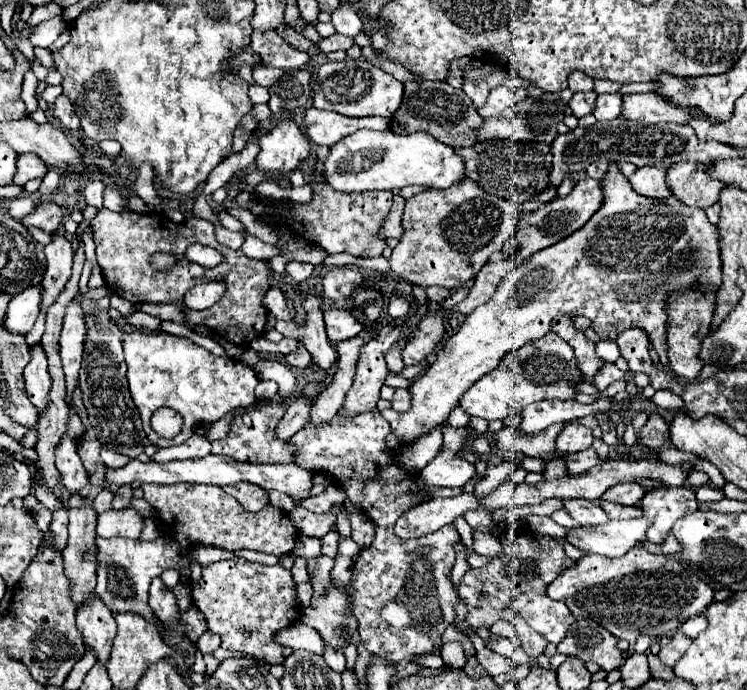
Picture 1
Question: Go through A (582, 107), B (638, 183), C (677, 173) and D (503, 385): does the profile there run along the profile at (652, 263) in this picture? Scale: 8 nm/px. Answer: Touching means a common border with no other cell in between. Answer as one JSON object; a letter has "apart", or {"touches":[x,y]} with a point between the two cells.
{"A":"apart","B":{"touches":[634,189]},"C":{"touches":[686,204]},"D":{"touches":[475,382]}}

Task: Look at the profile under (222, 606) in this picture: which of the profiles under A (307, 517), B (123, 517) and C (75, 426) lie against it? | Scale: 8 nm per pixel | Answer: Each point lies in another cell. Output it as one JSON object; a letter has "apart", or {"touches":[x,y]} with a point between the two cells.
{"A":"apart","B":"apart","C":"apart"}

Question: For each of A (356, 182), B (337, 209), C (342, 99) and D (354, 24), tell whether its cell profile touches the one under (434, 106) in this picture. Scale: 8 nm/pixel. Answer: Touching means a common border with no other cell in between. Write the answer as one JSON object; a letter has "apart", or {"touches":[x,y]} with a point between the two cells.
{"A":{"touches":[427,133]},"B":"apart","C":{"touches":[400,102]},"D":"apart"}

